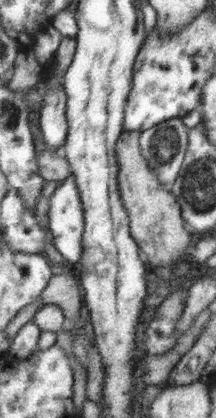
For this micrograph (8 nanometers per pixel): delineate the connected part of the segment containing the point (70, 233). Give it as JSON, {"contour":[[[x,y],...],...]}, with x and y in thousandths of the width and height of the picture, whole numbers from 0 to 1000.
{"contour":[[[338,416],[264,440],[227,483],[227,548],[250,567],[250,591],[324,634],[370,624],[389,610],[394,495],[370,447]]]}

